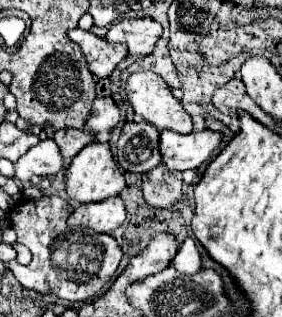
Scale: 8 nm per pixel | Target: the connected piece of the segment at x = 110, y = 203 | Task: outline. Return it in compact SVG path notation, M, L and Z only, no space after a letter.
M119 196L107 198L97 204L79 204L75 210L69 214L67 224L73 226L87 226L95 232L105 232L111 234L115 228L119 228L125 222L127 210L125 204Z

